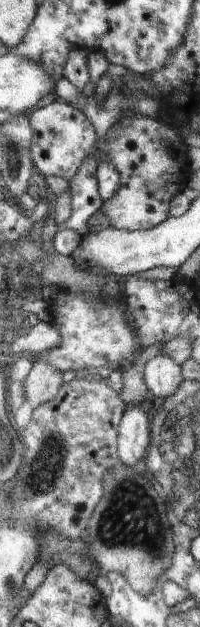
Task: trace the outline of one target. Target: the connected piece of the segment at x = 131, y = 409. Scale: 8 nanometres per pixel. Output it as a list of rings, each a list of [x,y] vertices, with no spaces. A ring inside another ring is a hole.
[[[149,404],[129,405],[117,428],[117,455],[126,466],[144,460],[149,444]]]

